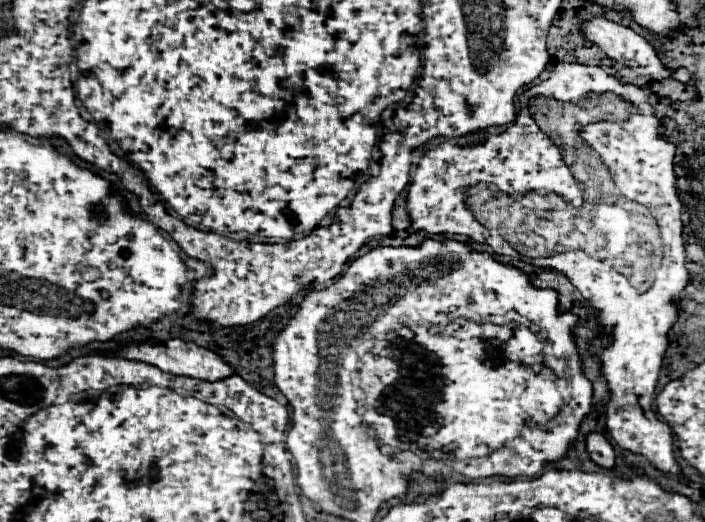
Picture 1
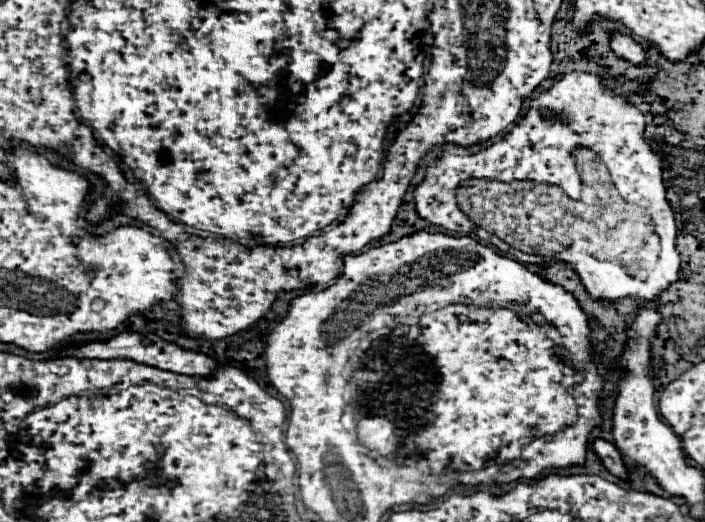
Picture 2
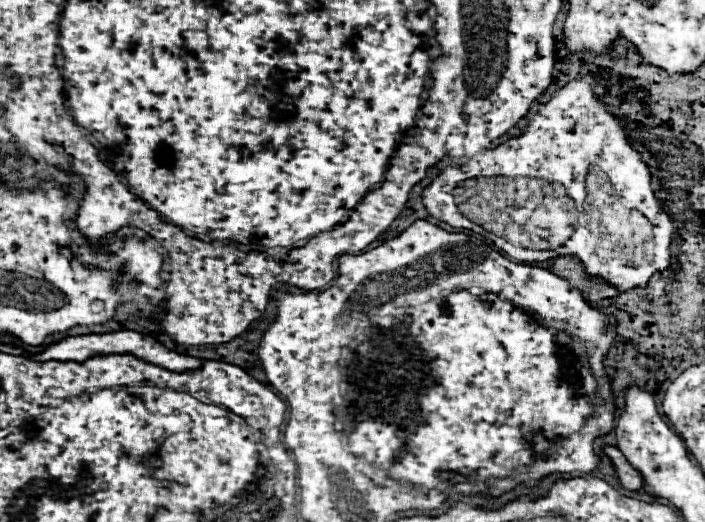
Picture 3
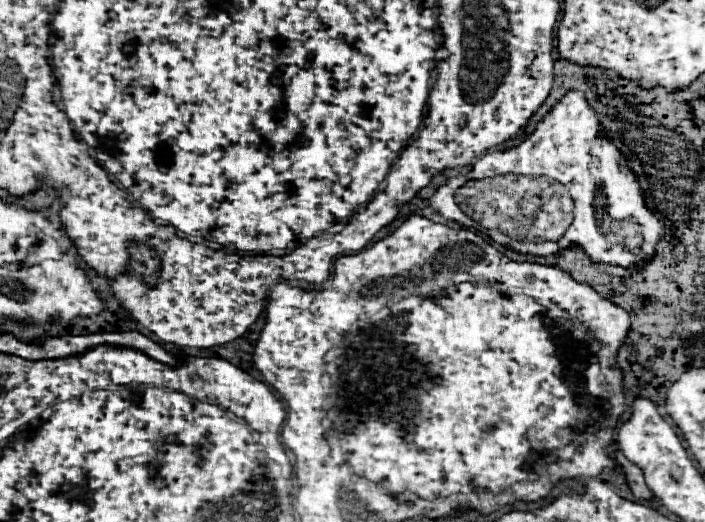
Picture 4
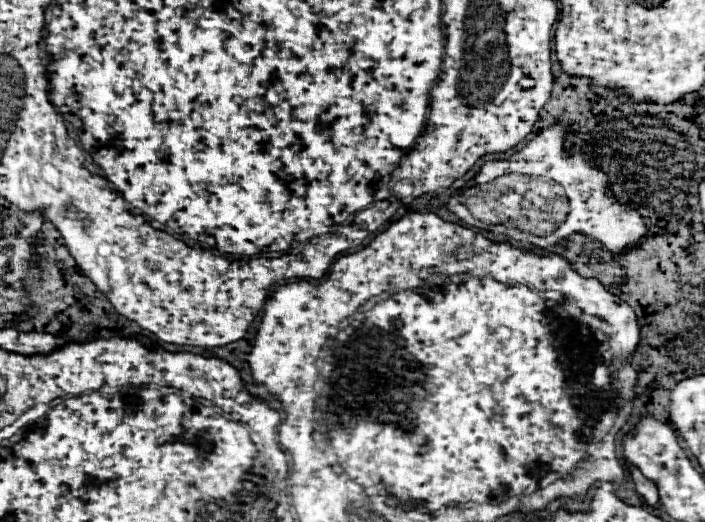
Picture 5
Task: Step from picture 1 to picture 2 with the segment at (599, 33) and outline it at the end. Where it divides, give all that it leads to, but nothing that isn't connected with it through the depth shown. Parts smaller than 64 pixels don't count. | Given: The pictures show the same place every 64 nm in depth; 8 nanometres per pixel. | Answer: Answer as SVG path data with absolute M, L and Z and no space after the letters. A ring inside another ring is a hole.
M610 32L610 50L618 58L622 58L622 60L634 64L634 66L640 66L640 68L648 66L648 54L646 54L646 50L632 36L628 36L628 34Z

